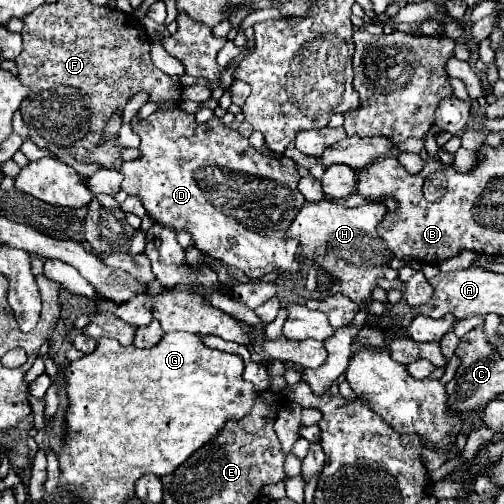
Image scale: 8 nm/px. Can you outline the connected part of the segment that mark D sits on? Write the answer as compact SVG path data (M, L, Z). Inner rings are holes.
M181 108L155 112L143 122L139 122L135 116L131 124L135 134L141 138L139 150L143 156L123 164L123 190L127 194L137 194L143 200L149 218L173 228L175 232L189 230L197 250L241 270L251 280L261 280L265 272L281 272L283 276L295 276L301 272L301 266L295 260L299 240L293 240L287 234L293 216L297 216L301 204L305 204L305 198L297 188L301 176L291 158L273 160L251 148L247 138L225 126L221 118L211 118L205 124L197 124L195 118L185 114ZM231 238L235 244L229 242Z

